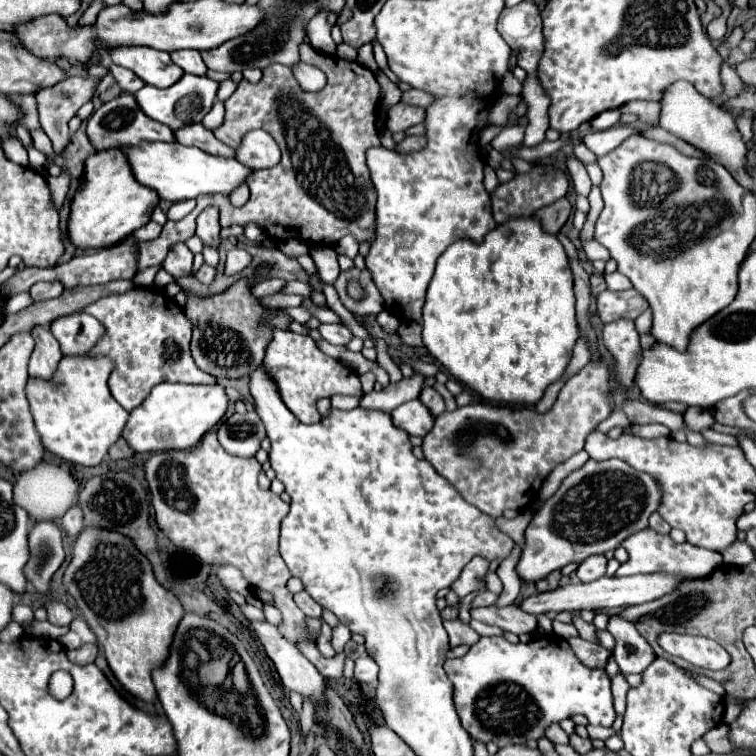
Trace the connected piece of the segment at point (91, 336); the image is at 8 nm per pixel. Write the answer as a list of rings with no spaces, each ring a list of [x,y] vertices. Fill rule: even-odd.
[[[75,311],[67,317],[59,317],[49,327],[65,355],[89,353],[105,333],[103,325],[85,311]]]

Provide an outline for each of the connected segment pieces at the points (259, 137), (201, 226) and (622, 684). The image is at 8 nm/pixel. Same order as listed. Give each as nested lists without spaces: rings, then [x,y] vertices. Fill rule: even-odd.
[[[265,131],[247,133],[241,147],[237,149],[237,161],[251,167],[253,171],[275,167],[279,163],[279,157],[279,145]]]
[[[213,205],[203,209],[203,213],[197,217],[197,235],[201,237],[201,241],[205,245],[213,245],[219,247],[219,209],[215,209]]]
[[[623,674],[611,678],[613,704],[617,715],[624,715],[626,709],[626,694],[630,688],[631,686],[627,683]]]

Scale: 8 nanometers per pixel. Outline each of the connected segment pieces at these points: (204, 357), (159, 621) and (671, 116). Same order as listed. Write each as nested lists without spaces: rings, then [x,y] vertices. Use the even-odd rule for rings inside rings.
[[[247,277],[235,281],[227,291],[209,297],[199,297],[189,293],[185,303],[185,313],[193,325],[191,355],[199,369],[217,379],[239,379],[251,375],[263,363],[267,345],[271,343],[273,325],[287,329],[291,317],[273,307],[263,307],[259,297],[251,293]],[[269,315],[269,321],[261,325],[261,319]],[[275,317],[275,319],[273,319]]]
[[[85,527],[73,545],[73,559],[63,585],[97,637],[103,655],[119,683],[143,701],[155,699],[151,669],[167,659],[173,633],[183,617],[183,605],[153,575],[151,563],[129,537],[109,529]]]
[[[677,81],[675,85],[667,87],[667,91],[663,91],[659,125],[669,133],[677,135],[679,139],[695,145],[697,149],[717,157],[717,161],[727,167],[727,171],[745,167],[747,149],[741,139],[741,133],[737,131],[733,115],[723,105],[715,105],[711,99],[701,97],[701,93],[687,81]]]

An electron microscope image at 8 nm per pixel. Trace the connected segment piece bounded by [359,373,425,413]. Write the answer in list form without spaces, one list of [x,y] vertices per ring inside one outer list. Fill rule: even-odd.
[[[413,373],[411,377],[403,377],[399,383],[391,383],[387,387],[383,387],[381,391],[371,391],[367,395],[361,397],[361,407],[365,409],[383,409],[387,413],[391,413],[395,407],[419,399],[421,387],[423,387],[425,377],[421,373]]]

